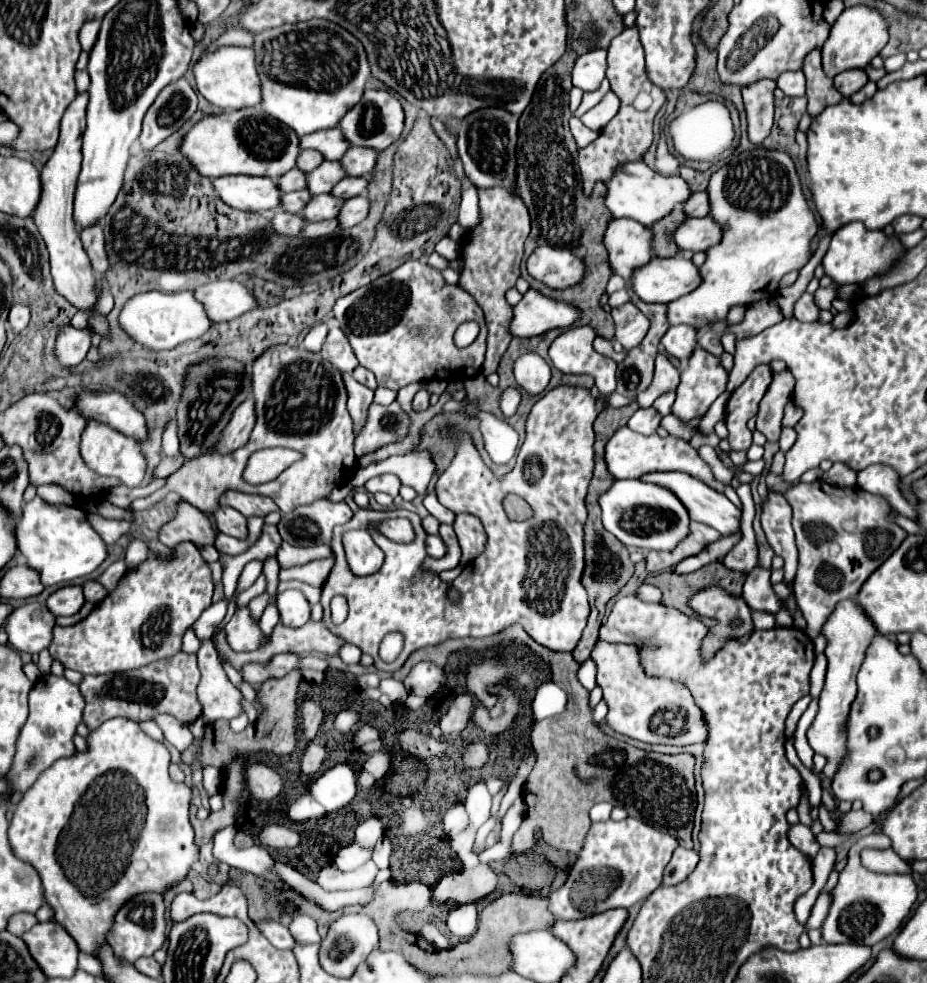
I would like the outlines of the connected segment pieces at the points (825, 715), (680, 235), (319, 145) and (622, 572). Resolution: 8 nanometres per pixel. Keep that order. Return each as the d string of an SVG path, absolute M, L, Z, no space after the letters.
M853 599L839 601L821 631L821 635L825 635L829 641L825 649L829 665L827 665L827 679L819 695L819 711L811 727L807 729L807 739L811 749L827 759L827 765L823 767L823 775L827 779L835 777L847 753L847 717L849 717L851 703L855 701L855 695L857 695L855 675L863 663L865 649L869 647L875 633L877 633L875 627L871 627L871 621L867 619L867 615L863 615L863 611L859 611L859 605Z
M711 217L703 219L685 219L677 229L673 241L679 249L689 251L707 251L707 247L719 243L719 227L711 223Z
M323 129L299 137L299 149L315 149L325 161L337 161L349 149L349 143L339 135L339 129Z
M595 455L595 469L593 469L593 479L589 483L589 493L587 493L587 511L589 511L589 519L585 523L585 571L583 571L583 585L589 593L589 603L591 603L591 615L589 615L589 623L583 631L583 637L579 639L577 647L573 649L573 657L577 663L583 663L585 659L589 659L595 643L597 643L597 633L601 627L601 619L605 613L605 603L631 579L631 573L635 569L635 565L629 559L627 549L623 547L623 543L619 543L619 539L615 539L609 531L605 531L603 523L601 523L601 507L597 503L597 499L609 489L609 485L613 483L613 477L607 471L605 459L603 455Z

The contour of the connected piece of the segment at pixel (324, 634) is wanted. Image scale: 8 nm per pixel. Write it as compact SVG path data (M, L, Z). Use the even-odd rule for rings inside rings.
M309 621L305 627L299 627L295 631L291 631L289 627L283 627L279 623L271 635L271 641L251 653L235 653L235 651L227 649L227 641L223 639L223 633L219 633L215 641L217 641L219 653L223 653L227 659L231 659L231 663L237 671L239 671L239 667L243 667L243 663L249 663L249 661L261 663L283 651L297 653L297 655L313 653L313 651L325 653L325 655L337 655L339 649L345 645L345 639L327 631L327 627L323 627L323 623L313 623L313 621Z

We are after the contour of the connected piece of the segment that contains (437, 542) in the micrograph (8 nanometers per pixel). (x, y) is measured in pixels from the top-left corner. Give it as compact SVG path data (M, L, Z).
M429 535L427 537L427 555L433 559L441 559L443 557L443 541L439 535Z

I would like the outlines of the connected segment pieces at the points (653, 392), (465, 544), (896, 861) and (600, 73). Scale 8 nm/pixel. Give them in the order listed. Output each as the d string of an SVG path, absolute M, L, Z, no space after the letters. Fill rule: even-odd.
M657 355L655 359L655 377L653 383L647 391L637 395L639 407L649 407L653 405L653 401L665 393L665 391L673 391L679 385L679 371L677 367L673 367L673 363L663 355Z
M459 513L453 527L455 527L455 533L457 533L459 545L463 549L461 565L467 565L485 549L485 543L487 543L485 529L483 529L481 521L475 515L469 515L469 513Z
M865 849L861 853L861 861L867 869L879 871L879 873L911 873L909 863L905 863L901 857L897 857L891 849L885 849L885 851Z
M593 49L583 53L573 67L573 85L581 91L593 91L601 85L607 71L607 51Z

